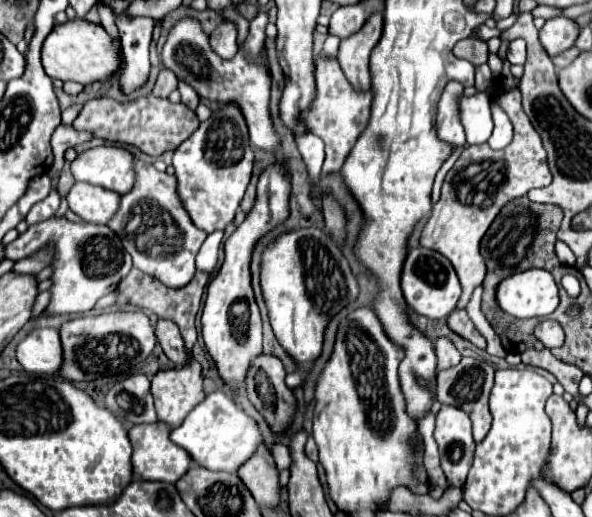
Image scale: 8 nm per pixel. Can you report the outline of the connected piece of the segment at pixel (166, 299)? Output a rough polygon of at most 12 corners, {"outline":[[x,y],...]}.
{"outline":[[136,268],[116,288],[116,306],[174,320],[186,349],[198,336],[208,274],[174,290]]}

